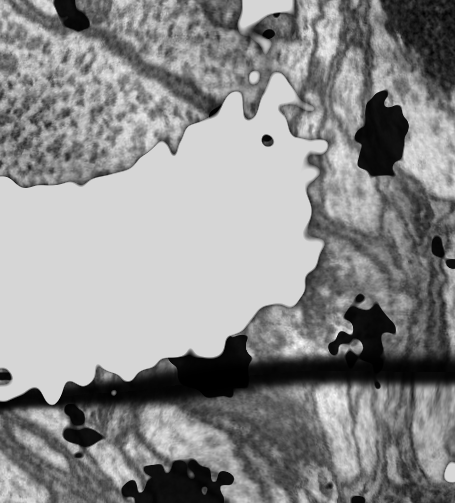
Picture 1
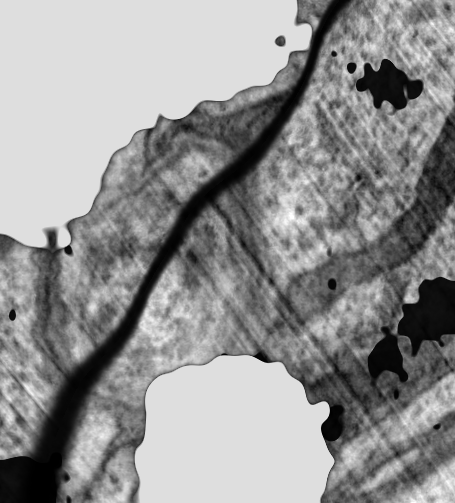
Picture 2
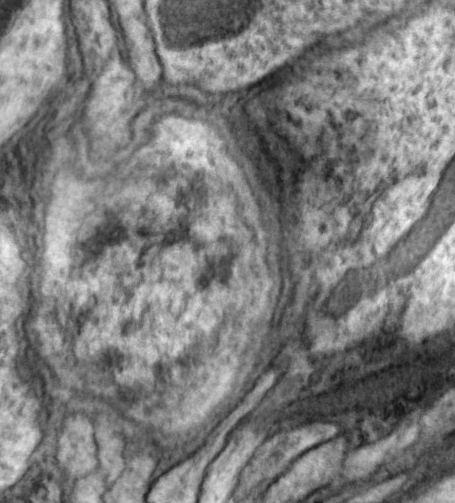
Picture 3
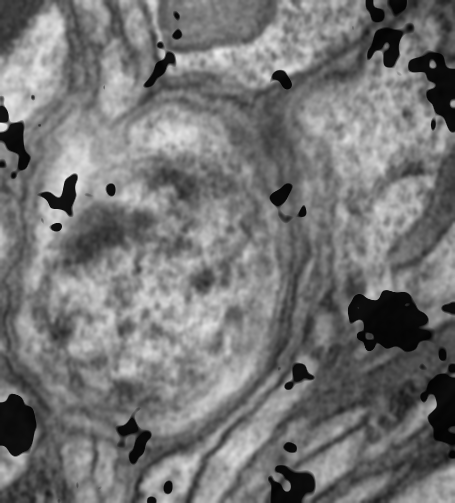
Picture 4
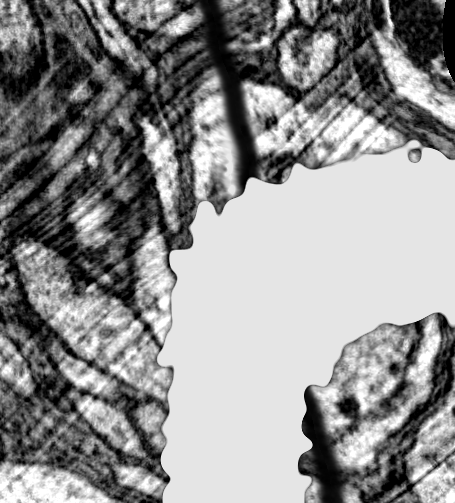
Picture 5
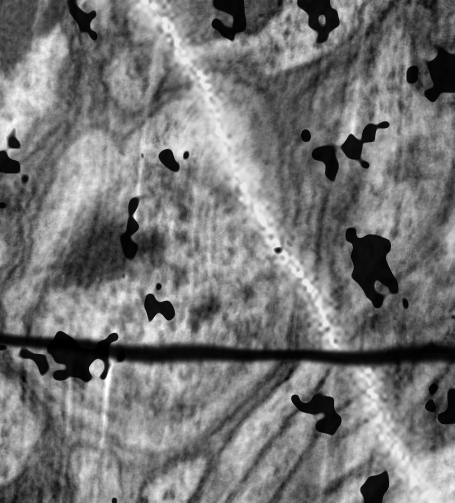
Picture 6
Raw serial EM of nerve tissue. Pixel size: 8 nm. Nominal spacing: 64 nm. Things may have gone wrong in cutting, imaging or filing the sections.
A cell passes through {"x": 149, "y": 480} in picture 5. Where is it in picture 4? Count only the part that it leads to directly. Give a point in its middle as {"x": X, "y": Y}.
{"x": 357, "y": 495}

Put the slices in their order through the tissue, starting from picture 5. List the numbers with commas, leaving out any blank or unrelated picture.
5, 6, 4, 3, 2, 1

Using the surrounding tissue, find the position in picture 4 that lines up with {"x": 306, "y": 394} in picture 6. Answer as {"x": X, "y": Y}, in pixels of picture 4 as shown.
{"x": 298, "y": 402}

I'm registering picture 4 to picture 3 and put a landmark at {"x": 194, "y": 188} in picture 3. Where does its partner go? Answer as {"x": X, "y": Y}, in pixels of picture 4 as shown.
{"x": 184, "y": 195}

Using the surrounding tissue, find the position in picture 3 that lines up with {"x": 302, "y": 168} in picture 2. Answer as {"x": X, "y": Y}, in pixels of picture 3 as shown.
{"x": 324, "y": 182}

